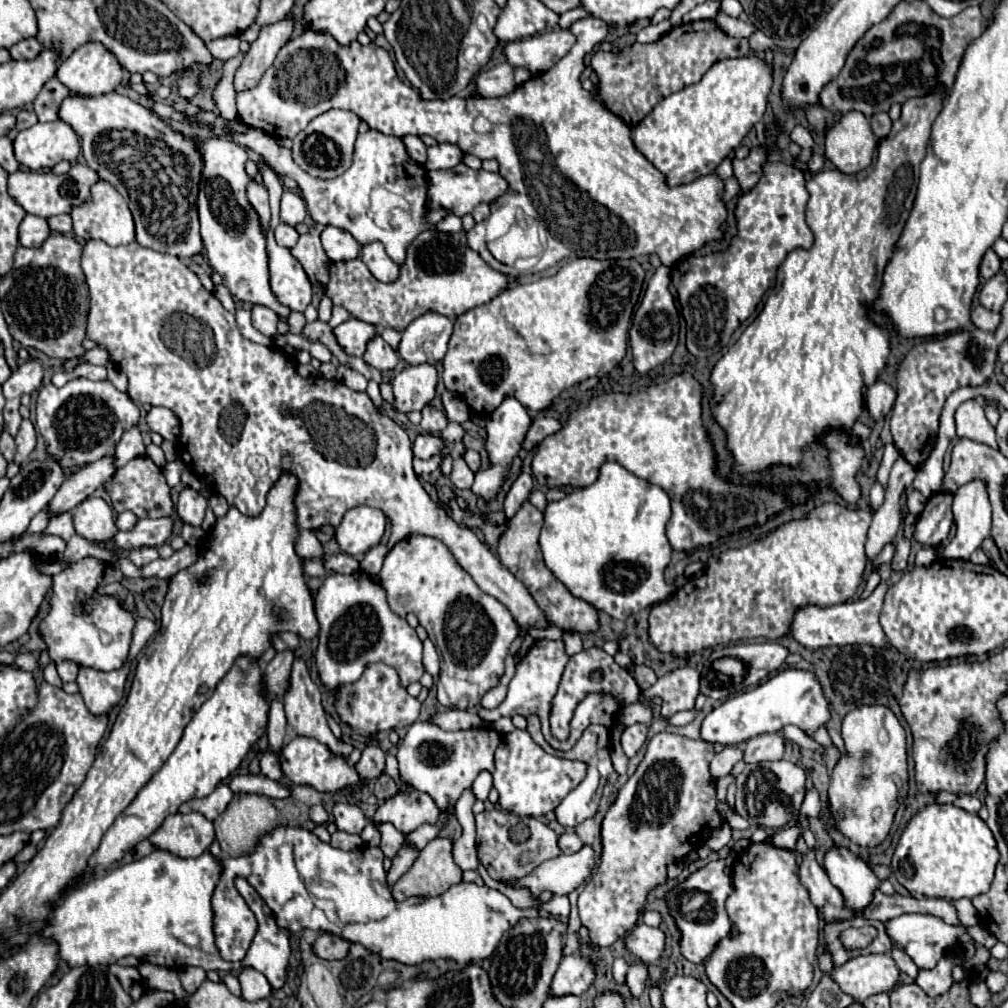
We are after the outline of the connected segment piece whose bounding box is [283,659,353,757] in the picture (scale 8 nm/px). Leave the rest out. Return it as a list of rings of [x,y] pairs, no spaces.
[[[295,659],[293,663],[293,669],[291,669],[291,687],[283,699],[283,705],[285,705],[285,715],[287,715],[287,725],[297,733],[297,735],[305,735],[305,737],[313,737],[317,739],[319,743],[327,745],[329,751],[333,755],[339,755],[339,757],[349,757],[349,753],[353,751],[351,745],[347,745],[345,741],[337,739],[329,725],[327,725],[327,717],[325,717],[325,711],[321,707],[321,691],[319,687],[311,681],[309,677],[309,671],[307,671],[307,665],[301,661],[301,659]]]

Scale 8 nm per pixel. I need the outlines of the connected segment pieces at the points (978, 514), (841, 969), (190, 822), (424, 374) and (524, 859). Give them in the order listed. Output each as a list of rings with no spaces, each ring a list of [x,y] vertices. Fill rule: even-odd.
[[[973,479],[959,487],[953,497],[957,533],[947,547],[941,547],[941,555],[947,559],[969,559],[969,555],[981,547],[983,539],[989,537],[991,503],[987,487],[981,479]]]
[[[887,953],[857,955],[855,959],[833,967],[831,979],[843,993],[851,995],[855,1003],[863,1003],[875,993],[891,991],[899,981],[899,969]]]
[[[195,811],[189,815],[169,815],[163,825],[149,837],[157,849],[169,851],[181,859],[203,855],[213,839],[213,823]]]
[[[419,363],[403,367],[393,379],[395,407],[401,413],[421,411],[435,399],[437,367],[433,363]]]
[[[493,809],[493,811],[483,811],[475,815],[475,825],[477,825],[477,857],[483,863],[483,867],[487,869],[487,873],[497,879],[497,881],[517,881],[525,875],[529,875],[535,867],[539,867],[543,861],[557,857],[561,851],[557,847],[557,833],[553,829],[549,829],[545,823],[541,823],[539,819],[529,819],[529,829],[531,835],[527,837],[527,841],[523,843],[515,843],[509,837],[509,829],[517,823],[525,821],[523,817],[511,815],[511,813],[503,813],[501,809]]]

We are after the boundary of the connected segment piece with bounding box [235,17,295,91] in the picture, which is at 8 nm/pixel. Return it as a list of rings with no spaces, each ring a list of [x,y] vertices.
[[[285,17],[277,23],[261,27],[257,39],[251,43],[249,53],[245,55],[243,65],[235,73],[235,91],[253,89],[259,83],[265,69],[271,67],[271,63],[275,61],[277,51],[291,39],[293,27],[293,17]]]

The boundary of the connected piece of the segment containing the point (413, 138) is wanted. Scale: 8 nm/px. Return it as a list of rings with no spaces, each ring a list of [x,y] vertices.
[[[405,135],[401,139],[403,139],[403,145],[407,147],[407,155],[411,155],[411,161],[419,163],[419,165],[425,165],[425,161],[427,161],[427,147],[423,145],[423,141],[417,135]]]

